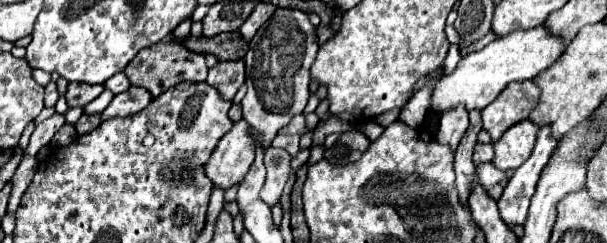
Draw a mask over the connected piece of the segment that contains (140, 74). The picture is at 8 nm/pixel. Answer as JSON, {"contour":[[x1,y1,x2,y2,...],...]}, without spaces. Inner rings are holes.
{"contour":[[161,40,161,44,155,44,155,48,145,48,143,52,139,52,139,56,135,56,135,60,131,60,131,64,127,64,123,72,129,78,131,86,149,90,153,98,181,82,205,82,207,78,205,56,189,52,185,46,173,40]]}

